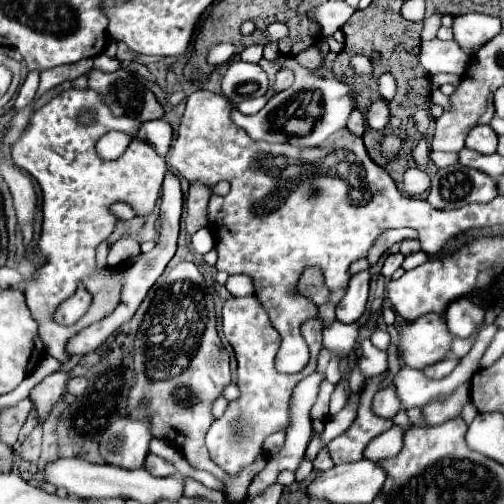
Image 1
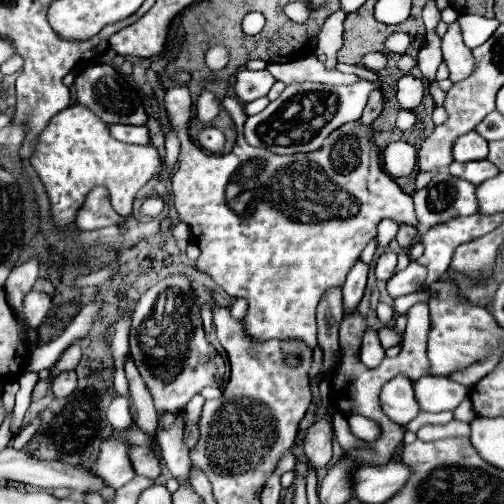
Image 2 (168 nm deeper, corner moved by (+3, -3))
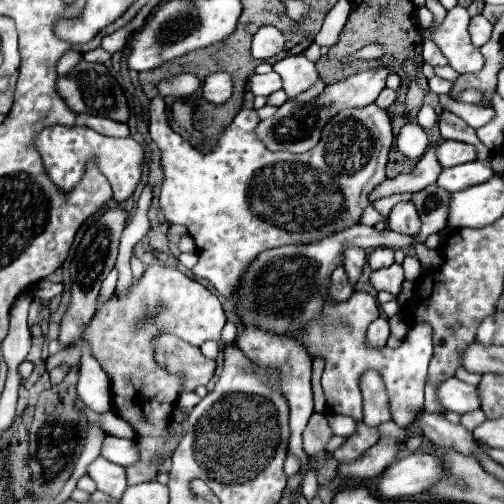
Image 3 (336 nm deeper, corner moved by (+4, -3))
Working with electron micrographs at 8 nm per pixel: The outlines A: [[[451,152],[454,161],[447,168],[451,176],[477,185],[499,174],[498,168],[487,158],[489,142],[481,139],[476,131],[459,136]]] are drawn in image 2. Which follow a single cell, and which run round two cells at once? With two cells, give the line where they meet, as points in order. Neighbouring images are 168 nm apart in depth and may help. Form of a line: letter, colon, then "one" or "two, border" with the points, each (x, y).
A: two, border (486, 158), (462, 162), (454, 161)

